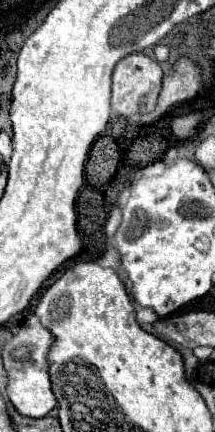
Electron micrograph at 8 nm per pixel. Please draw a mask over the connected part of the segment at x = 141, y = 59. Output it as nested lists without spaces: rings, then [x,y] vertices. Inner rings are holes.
[[[129,54],[123,60],[117,62],[113,70],[113,94],[111,94],[111,108],[119,116],[135,116],[135,114],[147,114],[155,108],[159,88],[161,88],[163,70],[161,66],[149,58],[147,54]]]

